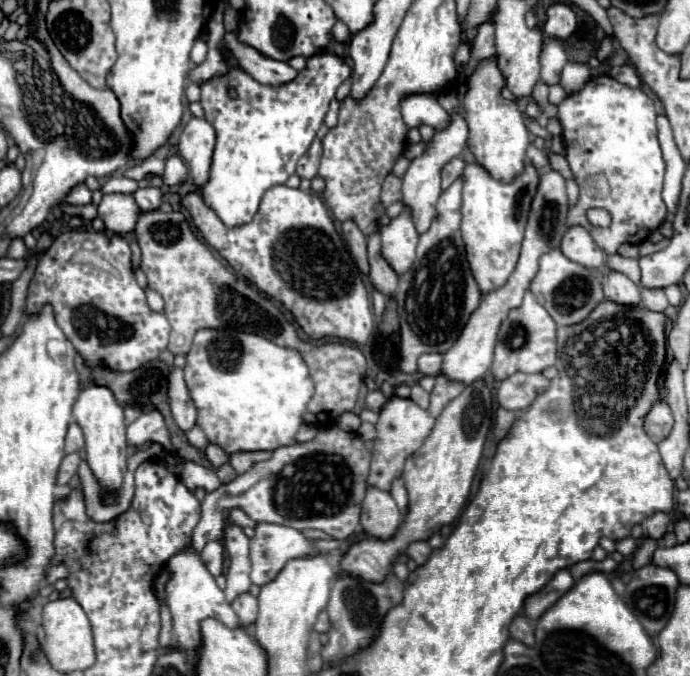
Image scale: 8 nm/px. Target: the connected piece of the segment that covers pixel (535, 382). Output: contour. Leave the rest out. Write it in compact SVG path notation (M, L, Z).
M515 372L513 376L505 378L499 384L497 390L497 400L503 408L519 412L525 410L537 392L543 392L549 386L549 380L543 378L541 374L525 374L525 372Z

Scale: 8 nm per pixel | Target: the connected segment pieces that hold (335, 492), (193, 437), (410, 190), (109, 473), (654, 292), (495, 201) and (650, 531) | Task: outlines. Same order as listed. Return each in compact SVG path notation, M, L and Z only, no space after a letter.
M337 426L319 430L317 436L305 444L291 444L277 448L271 460L255 464L235 480L221 484L213 492L205 492L201 502L201 520L193 530L191 548L201 552L209 540L219 540L223 534L223 508L241 508L249 518L259 522L273 522L291 526L295 530L317 528L331 538L345 540L359 530L361 502L365 498L365 478L369 474L371 452L365 442Z
M193 426L193 428L187 432L187 440L189 440L191 446L195 446L195 448L199 448L199 450L203 450L203 448L209 444L209 440L205 438L205 434L203 434L203 430L201 430L199 426Z
M459 110L459 112L451 114L447 128L435 130L433 138L425 146L425 152L411 162L407 174L403 176L403 202L405 202L405 206L413 208L413 220L417 224L419 232L425 232L425 228L429 228L429 224L435 216L435 204L441 196L441 170L449 160L461 156L461 152L467 148L467 136L469 136L469 128L467 128L463 112Z
M87 382L73 406L73 416L85 434L85 460L97 476L99 484L109 490L119 490L125 474L125 462L129 454L129 446L125 440L125 416L123 406L117 402L113 390L109 386L101 386L95 382Z
M641 286L641 304L645 304L645 308L655 312L663 312L669 306L667 296L661 288L645 288L645 286Z
M527 160L525 170L511 182L501 182L493 178L481 164L467 162L461 174L463 180L463 222L461 234L467 248L467 260L471 272L483 294L499 288L515 270L519 260L527 218L531 212L531 202L539 186L539 170Z
M657 512L657 516L651 516L649 520L641 522L645 536L649 536L653 540L661 540L667 532L667 526L669 526L669 516L663 514L663 512Z

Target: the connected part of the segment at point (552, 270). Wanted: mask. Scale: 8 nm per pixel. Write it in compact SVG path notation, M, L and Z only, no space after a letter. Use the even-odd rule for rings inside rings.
M553 248L545 256L541 256L539 272L531 280L529 290L537 296L539 302L543 302L545 310L553 316L557 326L577 324L577 320L583 320L603 300L603 288L599 276L593 270L569 260L559 248Z

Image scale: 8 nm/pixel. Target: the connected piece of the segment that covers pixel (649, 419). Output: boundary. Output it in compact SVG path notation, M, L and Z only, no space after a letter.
M665 402L655 404L649 410L649 416L645 416L645 432L655 444L659 444L661 440L665 440L665 436L669 436L671 428L673 428L673 416L669 406Z

